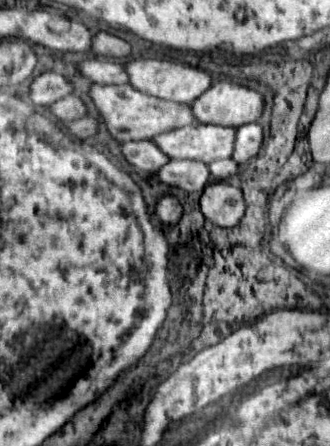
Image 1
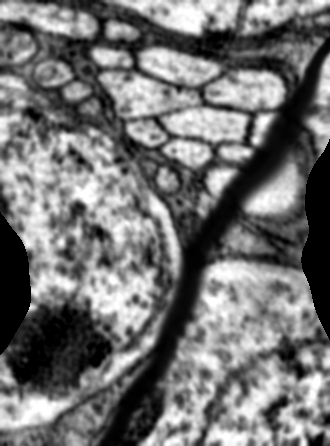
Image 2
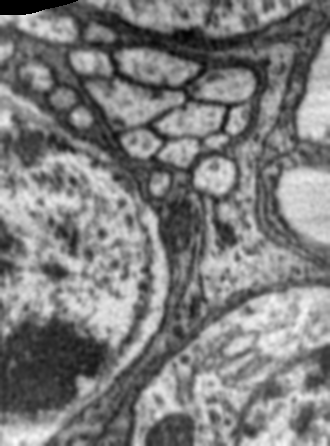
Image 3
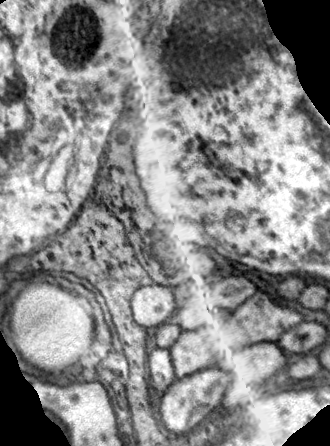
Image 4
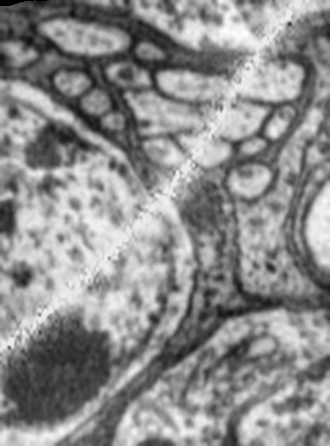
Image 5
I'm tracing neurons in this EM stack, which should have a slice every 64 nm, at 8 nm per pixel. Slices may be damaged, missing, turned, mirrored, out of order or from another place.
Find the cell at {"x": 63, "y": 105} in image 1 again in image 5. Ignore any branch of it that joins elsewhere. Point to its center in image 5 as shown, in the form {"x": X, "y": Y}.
{"x": 97, "y": 103}

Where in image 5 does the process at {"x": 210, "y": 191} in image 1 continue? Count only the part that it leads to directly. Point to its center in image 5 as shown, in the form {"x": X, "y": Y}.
{"x": 249, "y": 180}

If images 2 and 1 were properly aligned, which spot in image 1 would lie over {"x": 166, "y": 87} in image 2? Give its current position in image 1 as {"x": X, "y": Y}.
{"x": 165, "y": 102}

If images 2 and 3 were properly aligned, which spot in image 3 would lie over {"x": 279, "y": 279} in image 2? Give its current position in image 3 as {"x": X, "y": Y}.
{"x": 326, "y": 299}

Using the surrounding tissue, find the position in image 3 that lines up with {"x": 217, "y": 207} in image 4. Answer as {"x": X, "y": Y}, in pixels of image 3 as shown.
{"x": 120, "y": 225}

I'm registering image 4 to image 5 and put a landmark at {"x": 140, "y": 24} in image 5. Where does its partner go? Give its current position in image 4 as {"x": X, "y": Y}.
{"x": 317, "y": 389}

